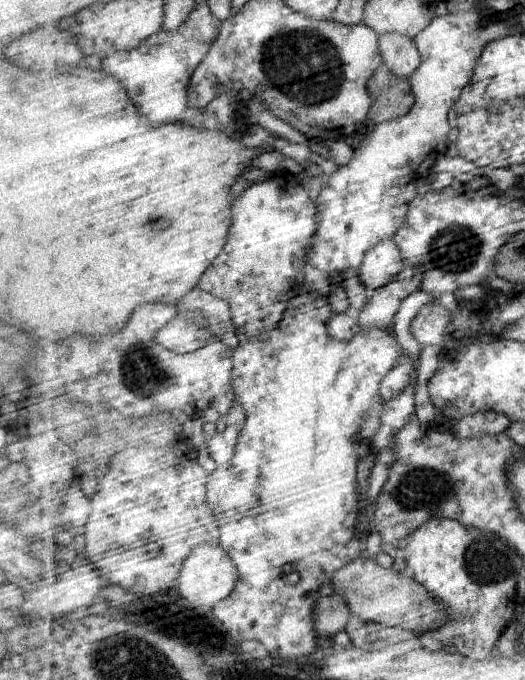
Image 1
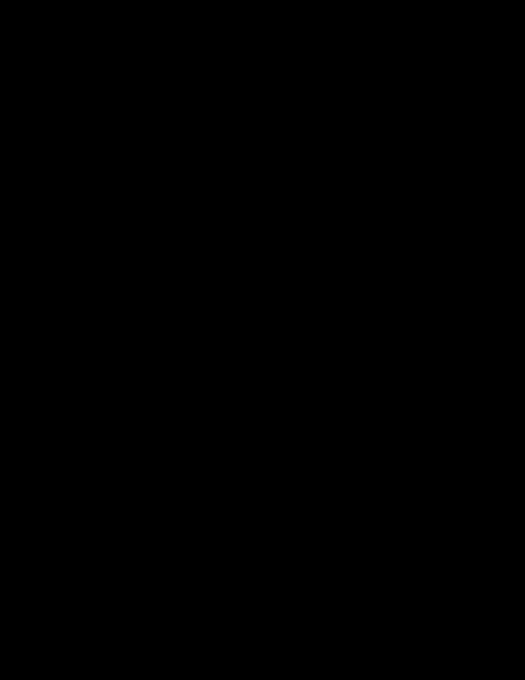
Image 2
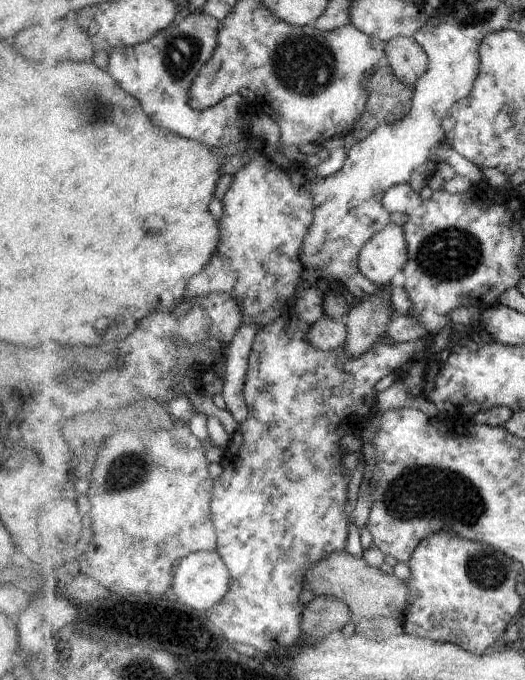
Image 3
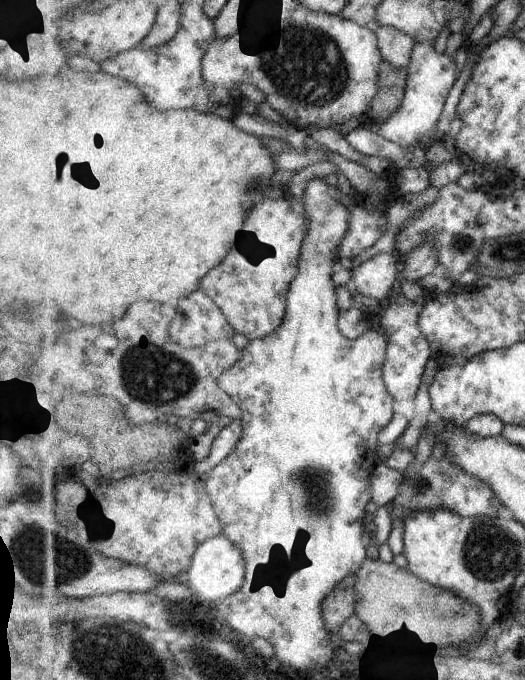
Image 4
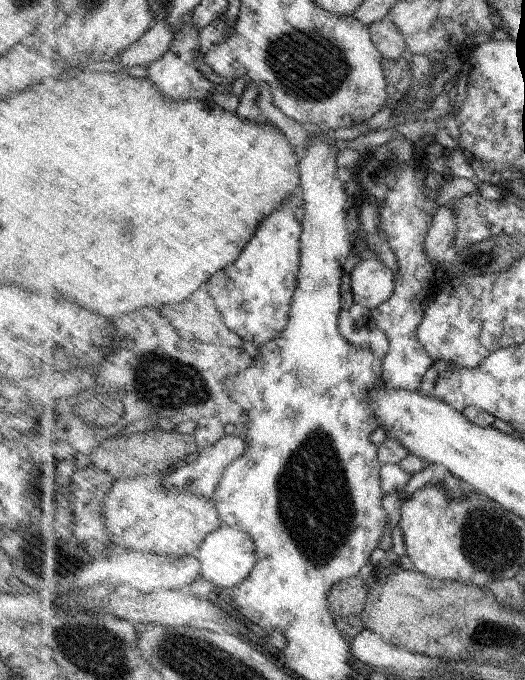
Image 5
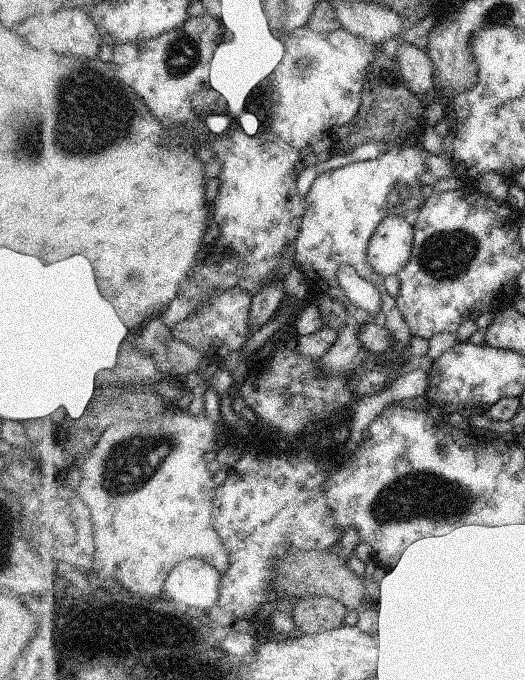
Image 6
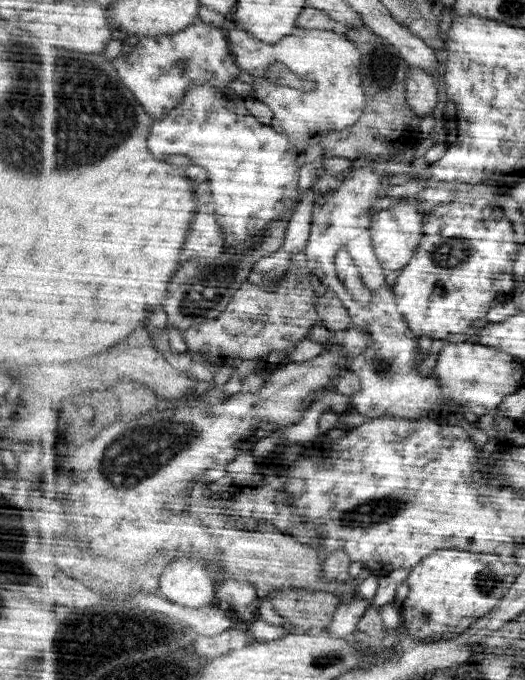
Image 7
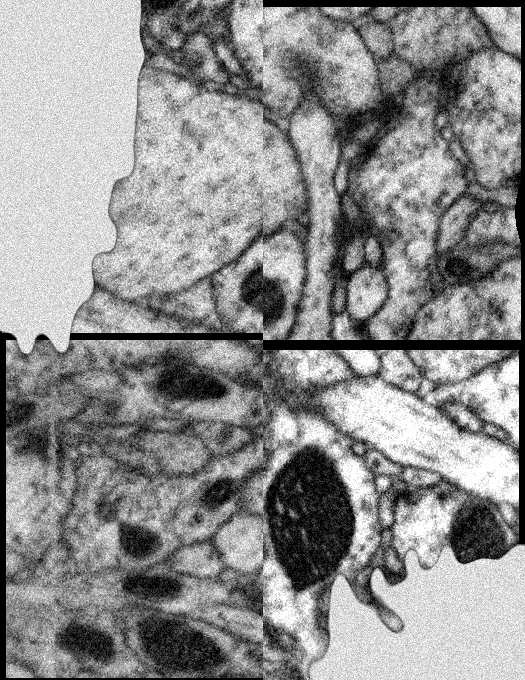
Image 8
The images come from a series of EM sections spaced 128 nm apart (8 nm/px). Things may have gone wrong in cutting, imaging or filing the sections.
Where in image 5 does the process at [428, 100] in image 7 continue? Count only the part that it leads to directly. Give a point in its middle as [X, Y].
[387, 36]

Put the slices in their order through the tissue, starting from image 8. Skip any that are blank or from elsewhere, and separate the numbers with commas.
8, 5, 4, 1, 3, 6, 7

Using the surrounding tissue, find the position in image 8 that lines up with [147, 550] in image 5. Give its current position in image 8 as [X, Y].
[152, 548]

